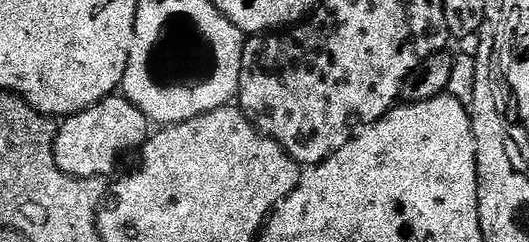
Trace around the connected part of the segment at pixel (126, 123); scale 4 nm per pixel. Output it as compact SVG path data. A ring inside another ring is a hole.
M122 95L109 96L80 113L67 116L63 123L55 139L55 160L62 172L79 179L108 177L122 153L139 150L150 137L148 116Z

